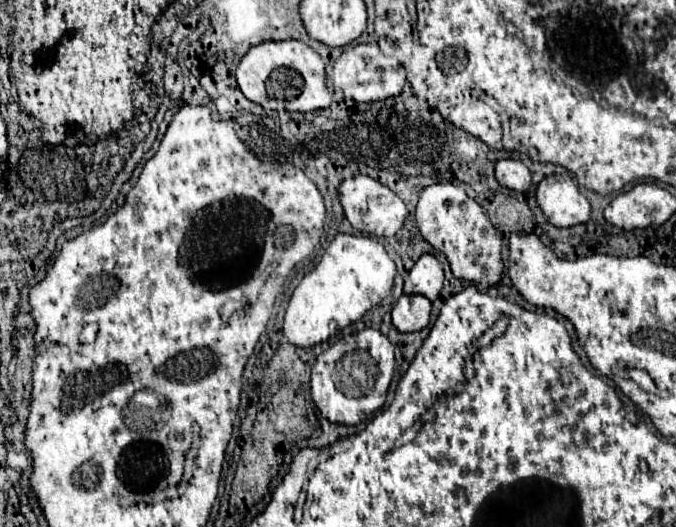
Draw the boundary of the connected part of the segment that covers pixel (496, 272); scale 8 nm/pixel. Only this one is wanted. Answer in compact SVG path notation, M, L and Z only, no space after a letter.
M437 183L425 187L419 197L415 215L423 239L429 241L437 251L445 253L457 279L473 281L481 287L493 287L501 281L501 235L491 225L487 211L475 199L471 199L463 187L453 183Z

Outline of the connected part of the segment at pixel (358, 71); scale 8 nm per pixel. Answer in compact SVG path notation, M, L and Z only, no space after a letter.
M361 43L355 47L349 47L343 51L343 55L333 65L333 85L339 87L349 99L363 103L363 101L383 101L389 97L397 97L403 93L407 71L405 67L393 59L381 53L377 43Z

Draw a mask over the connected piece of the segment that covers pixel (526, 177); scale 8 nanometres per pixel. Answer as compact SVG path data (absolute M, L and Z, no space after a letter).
M499 159L497 161L497 181L511 189L511 191L527 191L529 185L531 185L531 173L529 169L517 161L517 159Z

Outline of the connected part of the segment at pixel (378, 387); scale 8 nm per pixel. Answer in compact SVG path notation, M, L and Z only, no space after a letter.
M363 329L353 335L353 339L343 337L317 357L311 373L313 403L317 405L319 413L331 423L357 425L383 407L393 371L395 359L389 339L377 329Z

